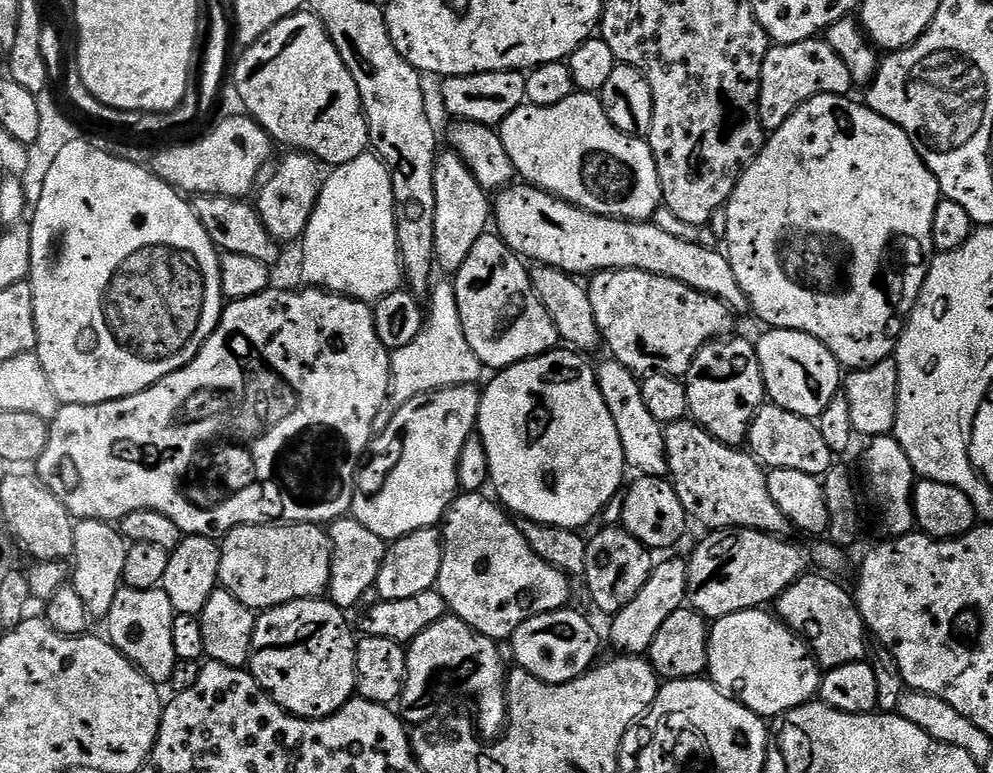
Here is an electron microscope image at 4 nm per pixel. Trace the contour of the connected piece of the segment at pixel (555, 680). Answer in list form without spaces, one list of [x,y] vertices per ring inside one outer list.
[[[571,607],[559,608],[556,612],[538,614],[522,622],[510,637],[515,663],[548,684],[565,684],[593,667],[598,660],[596,651],[600,648],[600,640],[591,622],[582,613],[572,611]]]

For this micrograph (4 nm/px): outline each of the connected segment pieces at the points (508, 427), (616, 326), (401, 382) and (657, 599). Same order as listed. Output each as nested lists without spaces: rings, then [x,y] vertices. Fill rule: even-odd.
[[[553,350],[544,352],[540,356],[534,356],[531,360],[523,360],[517,364],[511,364],[509,368],[497,371],[496,376],[488,384],[488,389],[483,389],[480,397],[480,413],[476,419],[476,428],[481,442],[486,446],[486,454],[490,462],[490,484],[498,497],[499,503],[503,505],[509,513],[525,520],[532,520],[536,524],[549,524],[555,528],[574,528],[584,530],[584,527],[592,519],[599,517],[603,513],[604,507],[613,500],[616,495],[625,487],[624,472],[626,465],[622,448],[622,439],[618,436],[618,429],[614,424],[614,419],[610,416],[606,402],[603,401],[599,386],[596,384],[596,373],[593,365],[588,365],[583,355],[575,350],[564,350],[560,352]]]
[[[618,268],[614,272],[597,272],[587,281],[590,306],[594,306],[594,318],[598,322],[601,341],[622,366],[635,374],[661,372],[677,378],[687,377],[690,366],[704,344],[711,344],[729,335],[734,313],[718,298],[702,294],[689,284],[678,282],[658,274],[650,274],[633,268]]]
[[[446,278],[442,282],[437,281],[430,290],[428,302],[430,306],[428,305],[425,313],[424,328],[418,337],[409,345],[393,349],[392,352],[392,386],[389,395],[395,407],[438,389],[479,383],[481,374],[484,374],[483,364],[474,350],[470,349],[465,331],[462,330],[455,285]]]
[[[682,559],[664,560],[655,565],[652,576],[638,590],[634,602],[630,602],[621,612],[615,613],[612,620],[612,644],[615,651],[630,656],[640,656],[647,653],[648,648],[654,642],[654,634],[658,634],[662,622],[670,618],[674,610],[685,607],[688,595],[688,565]]]

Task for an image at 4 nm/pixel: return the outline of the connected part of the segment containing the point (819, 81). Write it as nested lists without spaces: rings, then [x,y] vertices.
[[[813,38],[769,47],[760,75],[760,121],[765,133],[776,132],[778,126],[782,126],[782,122],[786,122],[786,118],[790,118],[790,114],[810,98],[822,94],[848,96],[853,88],[846,62],[838,58],[827,39]]]

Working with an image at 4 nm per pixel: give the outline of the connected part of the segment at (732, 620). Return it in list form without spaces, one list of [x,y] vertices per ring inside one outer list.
[[[763,607],[747,608],[738,614],[730,614],[715,621],[708,633],[707,679],[722,694],[732,697],[754,714],[775,718],[817,699],[822,679],[822,669],[803,639],[784,625],[784,621]]]

